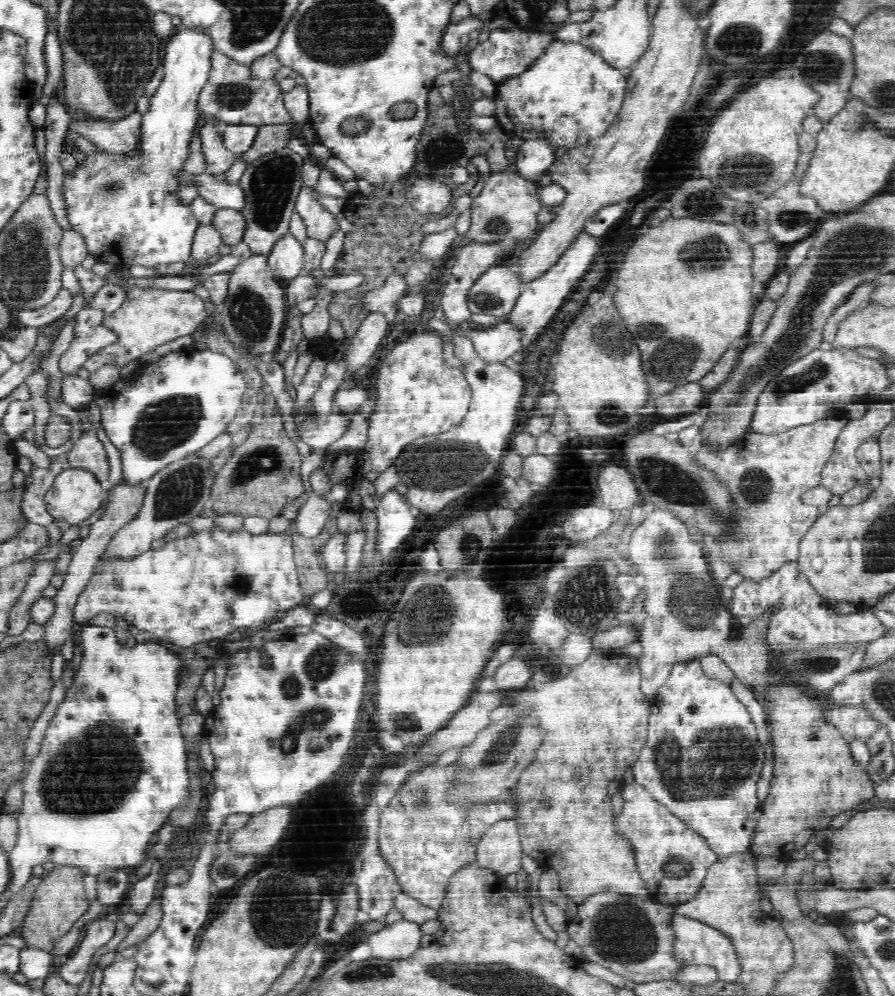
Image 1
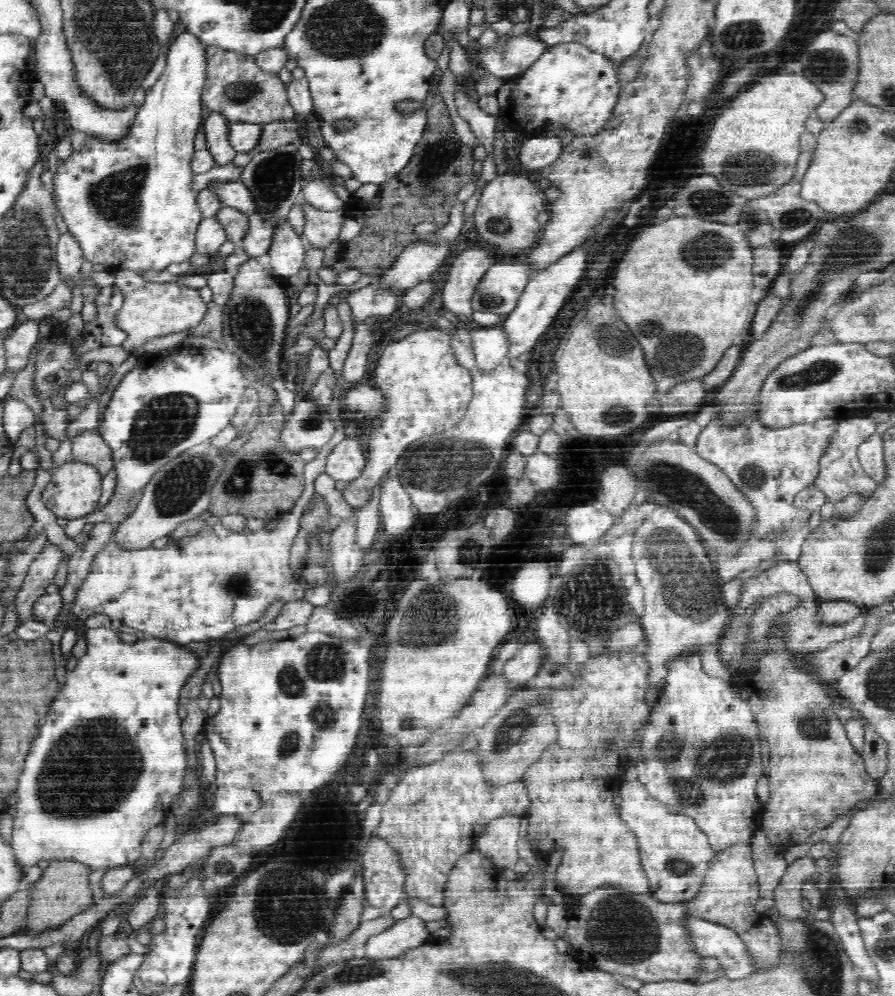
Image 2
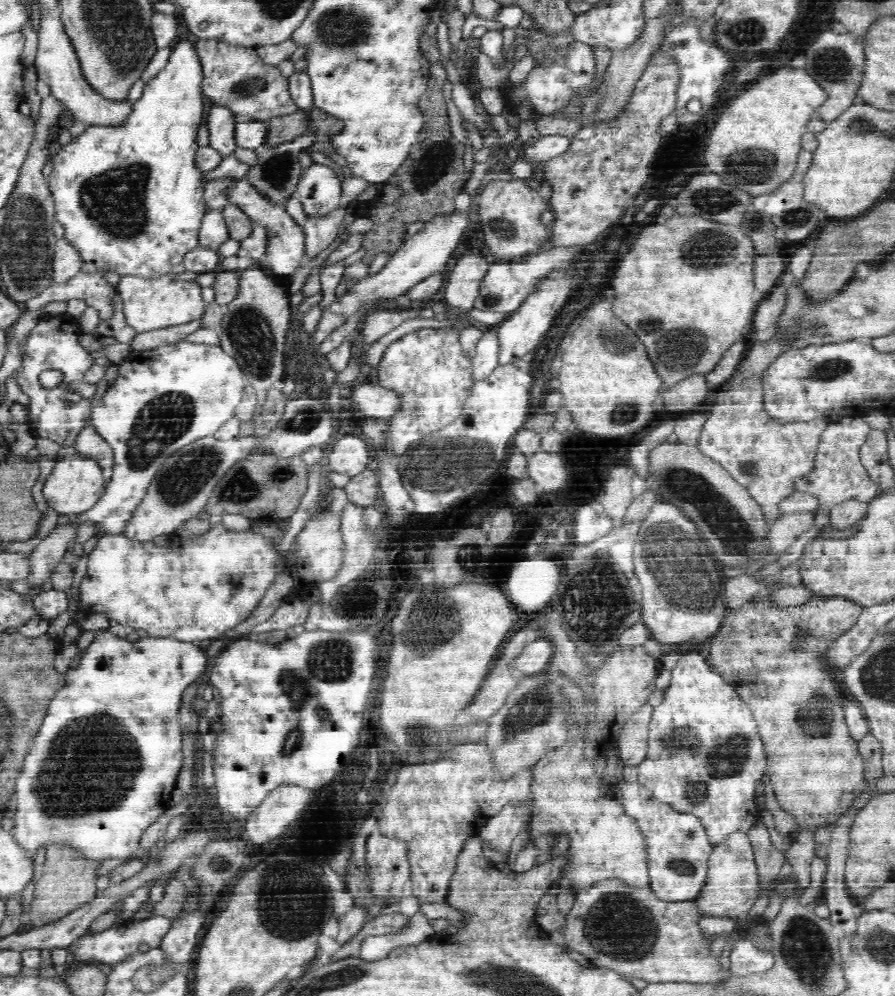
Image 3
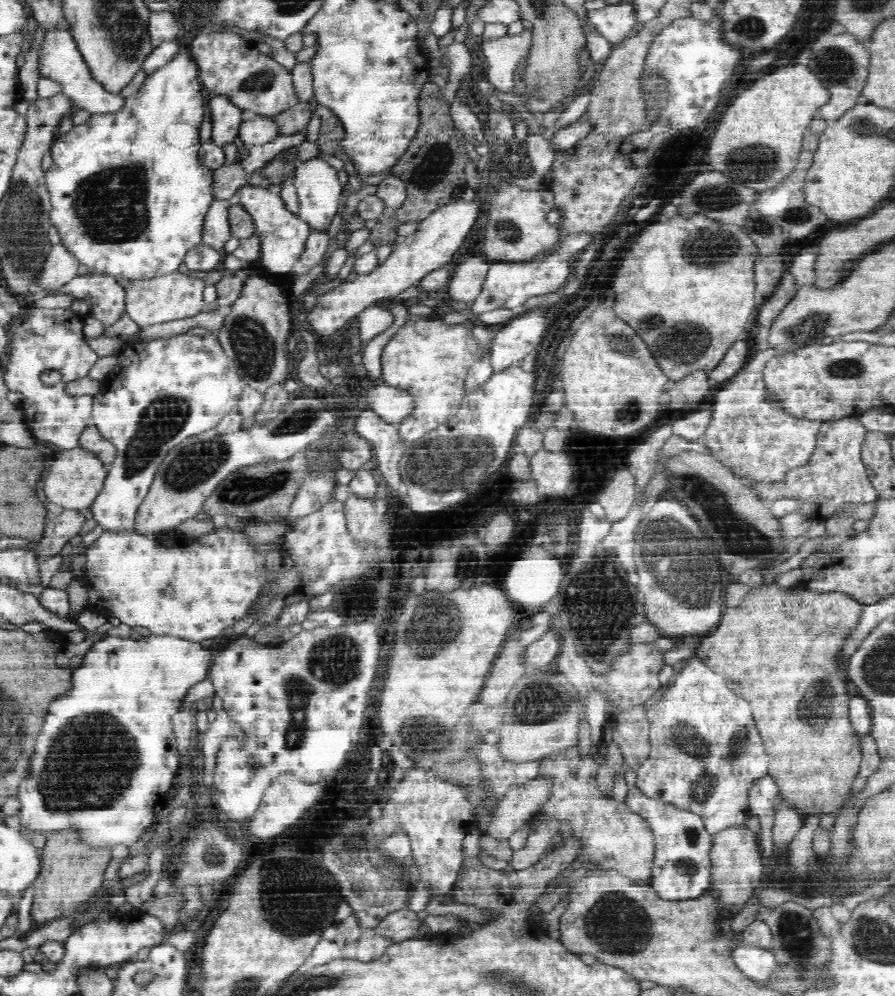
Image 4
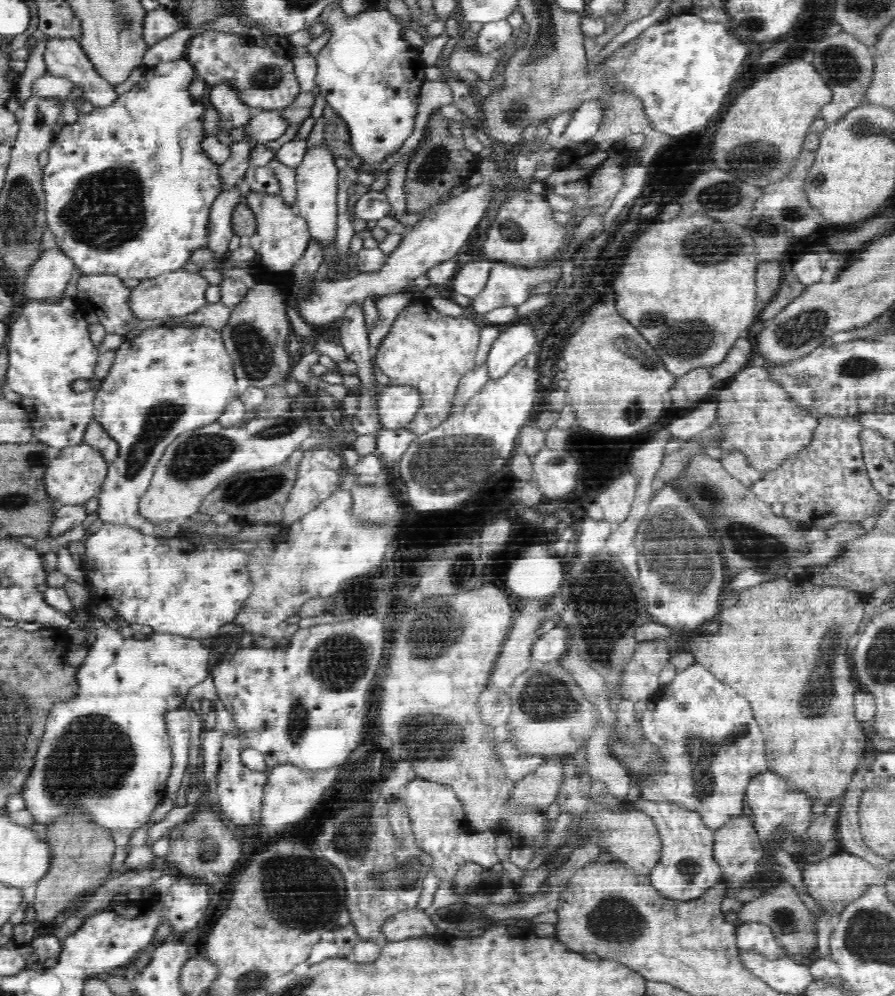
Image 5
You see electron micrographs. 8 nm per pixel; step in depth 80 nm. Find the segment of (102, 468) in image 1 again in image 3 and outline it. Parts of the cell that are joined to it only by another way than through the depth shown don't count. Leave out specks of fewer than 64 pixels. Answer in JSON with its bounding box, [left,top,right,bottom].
[71,425,114,468]

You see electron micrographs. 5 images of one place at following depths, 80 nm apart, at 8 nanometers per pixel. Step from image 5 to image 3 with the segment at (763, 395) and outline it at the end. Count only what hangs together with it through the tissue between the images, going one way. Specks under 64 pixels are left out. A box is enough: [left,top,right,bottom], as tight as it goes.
[695,374,828,522]

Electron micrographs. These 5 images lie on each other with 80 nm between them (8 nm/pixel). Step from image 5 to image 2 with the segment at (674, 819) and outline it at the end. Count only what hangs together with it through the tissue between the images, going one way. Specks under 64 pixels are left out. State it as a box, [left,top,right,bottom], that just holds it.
[618,780,717,904]

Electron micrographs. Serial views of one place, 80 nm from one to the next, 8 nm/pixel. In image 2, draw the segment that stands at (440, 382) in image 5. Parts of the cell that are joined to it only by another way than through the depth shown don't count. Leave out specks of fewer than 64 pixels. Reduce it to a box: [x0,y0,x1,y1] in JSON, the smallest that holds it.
[342,326,474,509]

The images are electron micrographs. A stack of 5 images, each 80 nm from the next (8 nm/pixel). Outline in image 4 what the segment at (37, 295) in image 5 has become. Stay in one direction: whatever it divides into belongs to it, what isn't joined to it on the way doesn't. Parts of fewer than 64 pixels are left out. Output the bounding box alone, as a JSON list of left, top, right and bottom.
[36,242,80,289]

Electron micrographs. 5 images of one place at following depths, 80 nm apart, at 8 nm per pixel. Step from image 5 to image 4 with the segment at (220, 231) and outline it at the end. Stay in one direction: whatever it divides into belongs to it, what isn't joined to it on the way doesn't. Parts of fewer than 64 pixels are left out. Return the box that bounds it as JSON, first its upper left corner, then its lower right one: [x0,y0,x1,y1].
[203,200,231,250]

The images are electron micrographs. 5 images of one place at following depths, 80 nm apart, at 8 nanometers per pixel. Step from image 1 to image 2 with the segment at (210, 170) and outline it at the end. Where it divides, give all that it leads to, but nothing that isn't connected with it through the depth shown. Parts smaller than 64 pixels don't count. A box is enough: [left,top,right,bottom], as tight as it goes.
[202,111,237,166]

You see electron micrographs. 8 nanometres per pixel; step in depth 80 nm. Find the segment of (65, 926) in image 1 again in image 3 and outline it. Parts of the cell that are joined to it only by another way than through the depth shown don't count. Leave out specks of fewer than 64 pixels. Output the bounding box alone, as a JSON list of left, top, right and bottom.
[26,844,103,927]

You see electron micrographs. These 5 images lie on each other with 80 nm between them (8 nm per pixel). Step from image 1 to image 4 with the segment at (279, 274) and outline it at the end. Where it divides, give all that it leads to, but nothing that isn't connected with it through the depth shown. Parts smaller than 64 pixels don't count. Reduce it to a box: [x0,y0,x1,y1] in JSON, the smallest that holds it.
[236,184,310,276]

